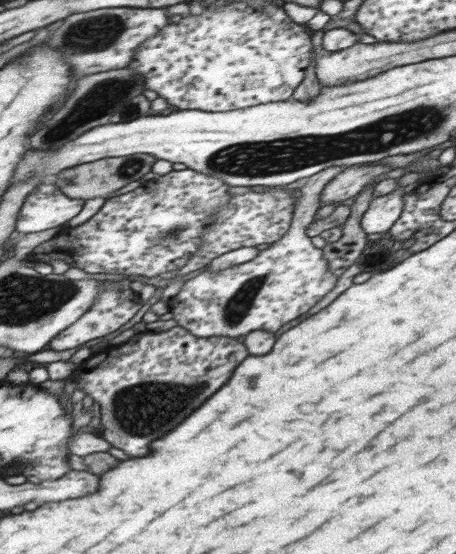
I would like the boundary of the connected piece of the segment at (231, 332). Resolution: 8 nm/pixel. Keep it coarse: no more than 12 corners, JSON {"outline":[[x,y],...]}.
{"outline":[[309,177],[290,229],[252,261],[206,270],[168,301],[196,337],[274,333],[339,276],[306,229],[320,191]]}

